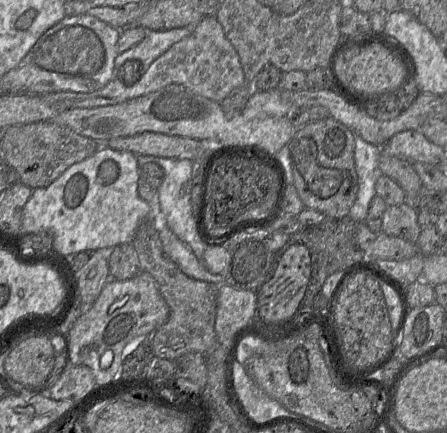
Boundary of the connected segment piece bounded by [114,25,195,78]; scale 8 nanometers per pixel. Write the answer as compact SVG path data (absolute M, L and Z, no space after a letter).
M195 25L175 28L167 31L147 30L145 38L131 49L120 53L114 61L114 77L117 69L127 61L139 60L144 68L149 67L158 57L163 55L172 45L188 37Z

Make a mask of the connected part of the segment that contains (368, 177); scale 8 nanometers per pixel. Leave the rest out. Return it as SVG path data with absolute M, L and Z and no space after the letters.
M356 136L354 157L359 190L348 216L357 223L362 223L368 218L371 200L376 195L376 181L383 175L380 170L381 153L380 146Z

